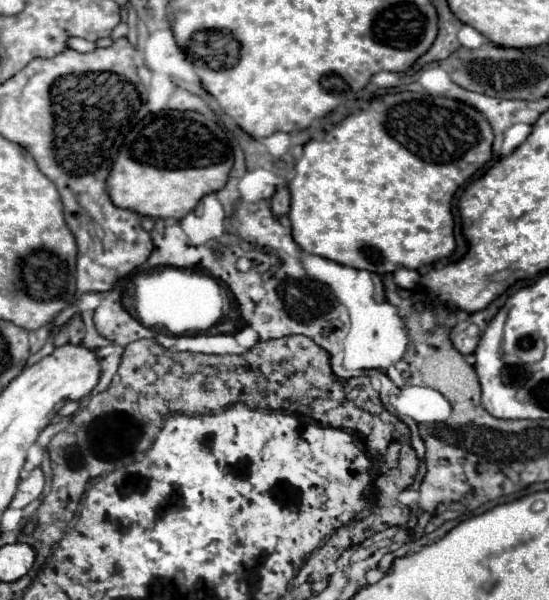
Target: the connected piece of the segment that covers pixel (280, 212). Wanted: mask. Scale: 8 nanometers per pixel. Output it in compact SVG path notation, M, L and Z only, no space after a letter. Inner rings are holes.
M286 187L274 193L274 197L272 197L272 201L270 201L270 207L272 207L272 213L274 213L276 217L288 215L288 211L290 211L290 193L288 193Z

